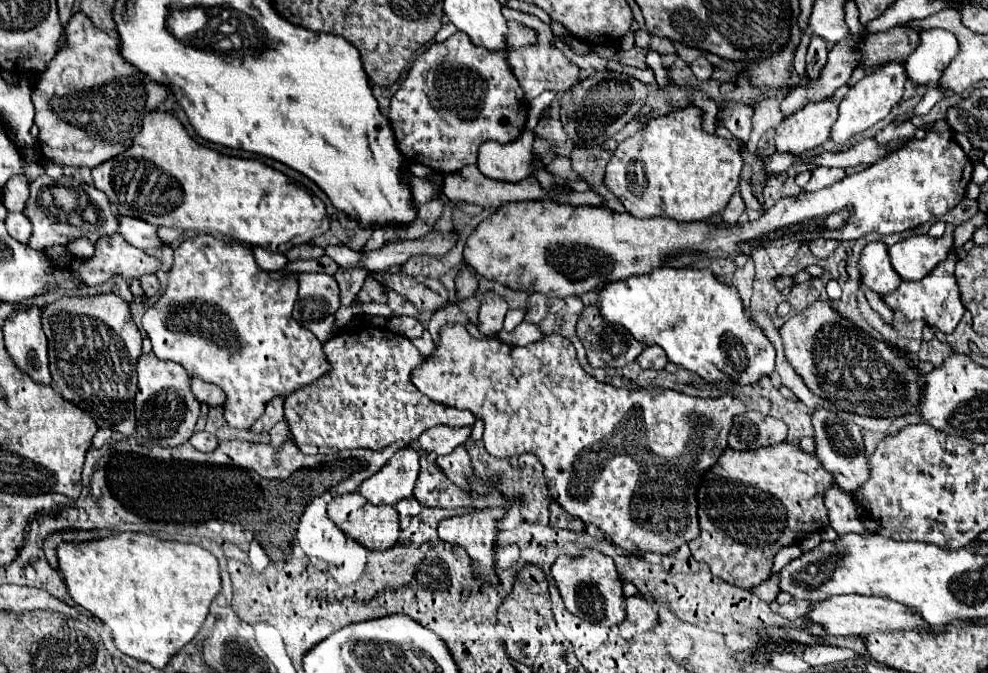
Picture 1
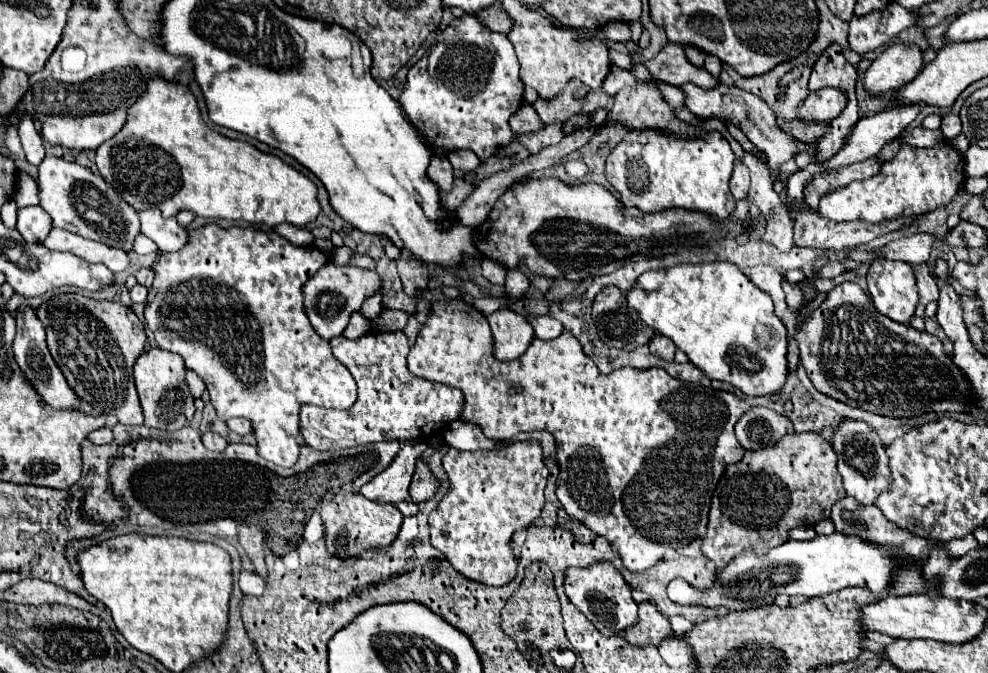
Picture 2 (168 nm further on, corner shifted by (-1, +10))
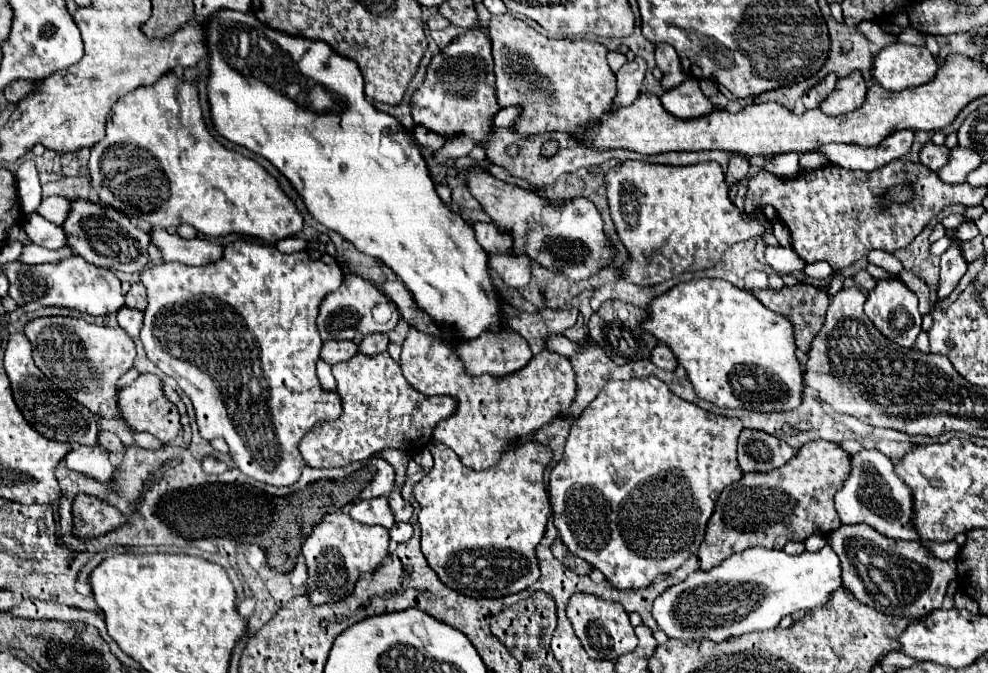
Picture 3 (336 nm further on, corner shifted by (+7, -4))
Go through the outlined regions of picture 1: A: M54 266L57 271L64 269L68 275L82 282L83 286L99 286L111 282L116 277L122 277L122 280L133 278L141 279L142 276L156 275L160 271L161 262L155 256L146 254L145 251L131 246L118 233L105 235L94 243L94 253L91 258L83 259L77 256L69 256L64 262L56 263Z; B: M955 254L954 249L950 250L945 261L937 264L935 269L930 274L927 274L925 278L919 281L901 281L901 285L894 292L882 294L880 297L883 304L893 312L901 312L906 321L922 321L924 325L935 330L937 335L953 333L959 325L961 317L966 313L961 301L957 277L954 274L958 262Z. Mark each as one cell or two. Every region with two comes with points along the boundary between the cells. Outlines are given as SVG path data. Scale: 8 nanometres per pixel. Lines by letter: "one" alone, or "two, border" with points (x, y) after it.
A: one
B: one

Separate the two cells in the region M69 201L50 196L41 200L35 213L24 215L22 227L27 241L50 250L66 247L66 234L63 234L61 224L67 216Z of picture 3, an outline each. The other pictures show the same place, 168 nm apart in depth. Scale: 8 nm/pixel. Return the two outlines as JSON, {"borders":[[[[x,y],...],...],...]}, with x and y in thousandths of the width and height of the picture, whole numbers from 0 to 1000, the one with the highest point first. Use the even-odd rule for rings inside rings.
{"borders":[[[[51,291],[41,297],[35,316],[54,333],[62,334],[68,321],[70,299],[68,294]]],[[[36,316],[24,319],[22,337],[29,361],[51,371],[68,366],[62,334],[54,333]]]]}

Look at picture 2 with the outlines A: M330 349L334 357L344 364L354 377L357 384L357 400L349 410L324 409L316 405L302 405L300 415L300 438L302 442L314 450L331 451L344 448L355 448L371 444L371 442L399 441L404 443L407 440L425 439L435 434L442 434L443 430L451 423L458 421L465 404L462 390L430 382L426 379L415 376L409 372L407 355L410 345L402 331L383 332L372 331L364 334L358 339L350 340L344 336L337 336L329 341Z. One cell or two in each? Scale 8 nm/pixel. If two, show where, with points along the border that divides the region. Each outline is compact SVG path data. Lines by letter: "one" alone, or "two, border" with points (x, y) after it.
A: one

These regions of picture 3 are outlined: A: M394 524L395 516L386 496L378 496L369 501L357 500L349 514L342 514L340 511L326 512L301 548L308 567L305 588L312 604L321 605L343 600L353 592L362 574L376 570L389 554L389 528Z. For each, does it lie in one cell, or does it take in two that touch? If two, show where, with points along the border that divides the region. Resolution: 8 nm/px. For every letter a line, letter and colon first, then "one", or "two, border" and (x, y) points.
A: two, border (349, 514), (359, 522), (381, 525), (388, 529)

